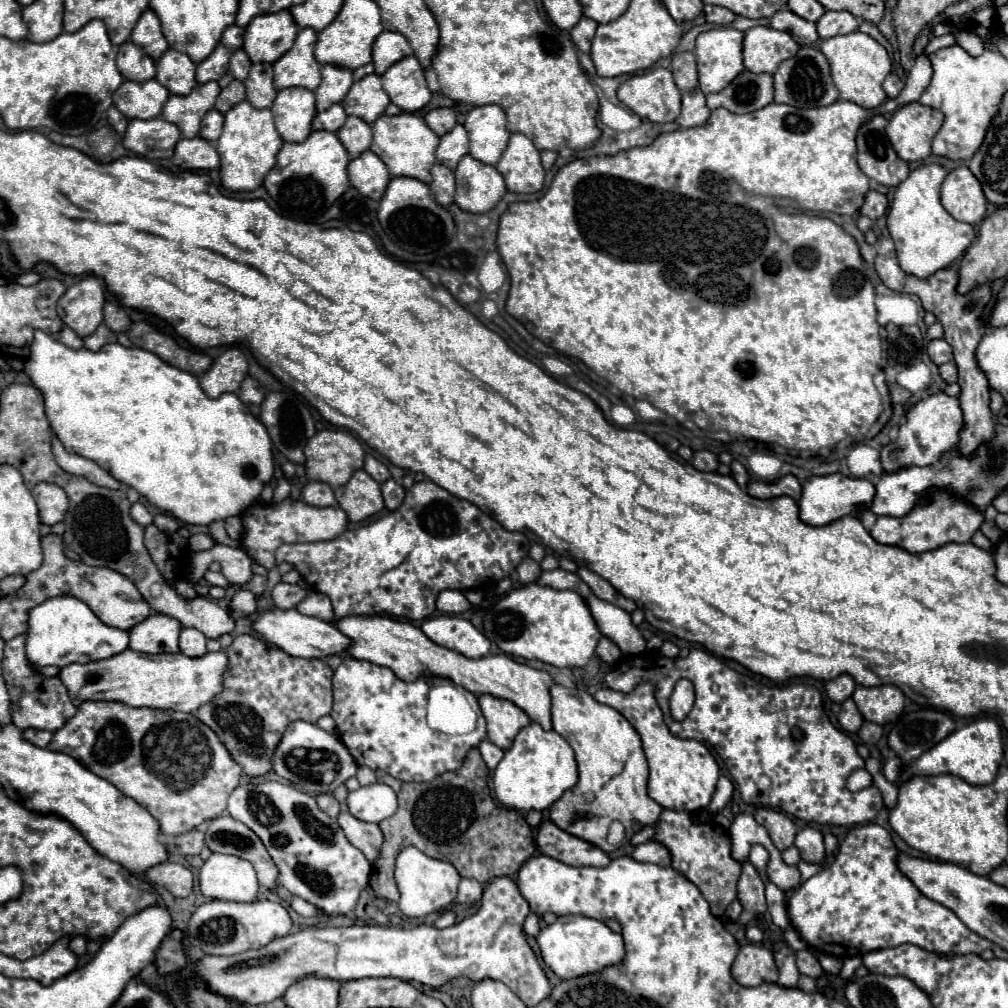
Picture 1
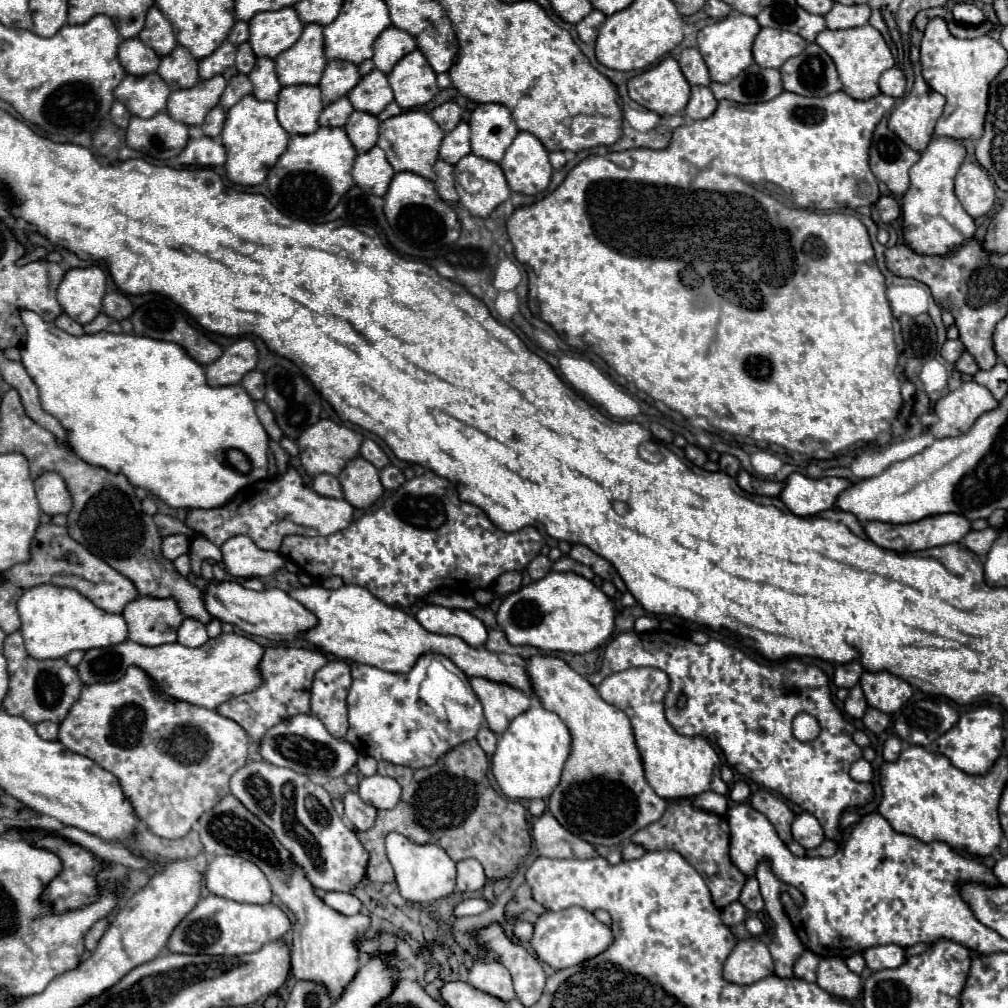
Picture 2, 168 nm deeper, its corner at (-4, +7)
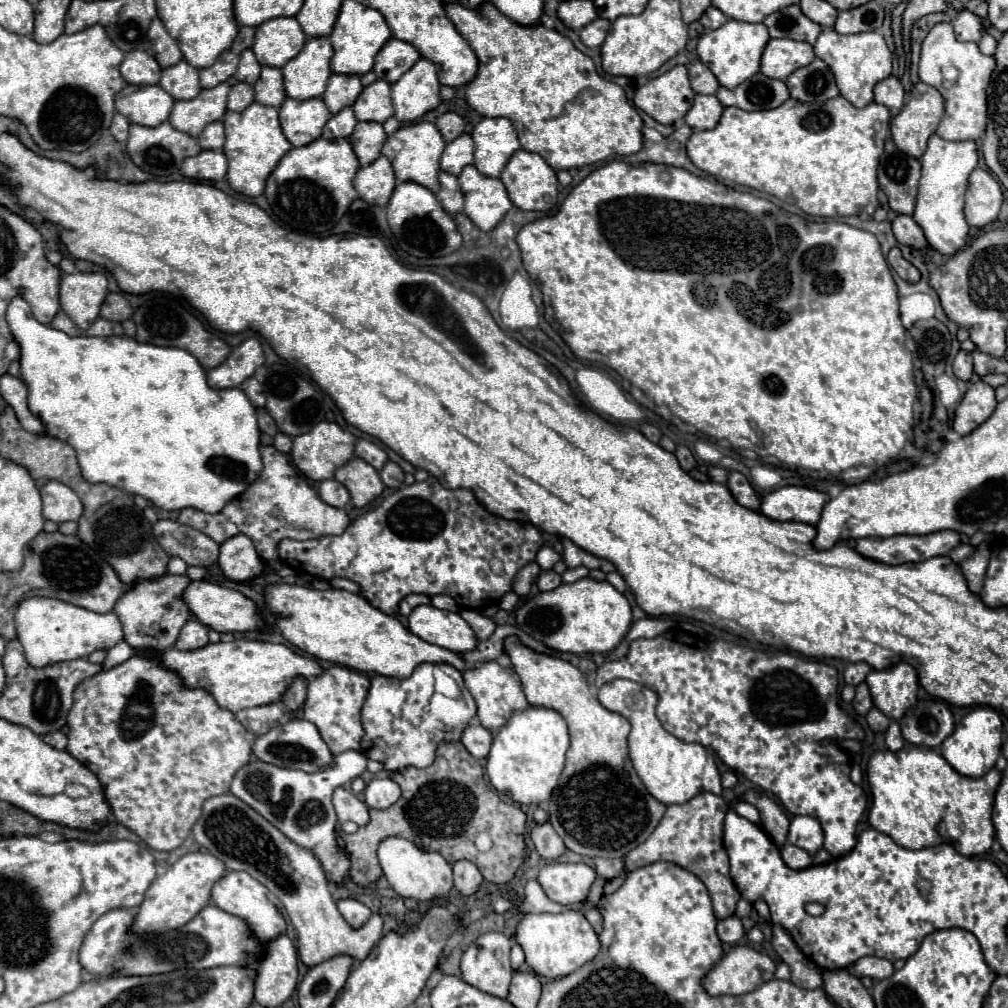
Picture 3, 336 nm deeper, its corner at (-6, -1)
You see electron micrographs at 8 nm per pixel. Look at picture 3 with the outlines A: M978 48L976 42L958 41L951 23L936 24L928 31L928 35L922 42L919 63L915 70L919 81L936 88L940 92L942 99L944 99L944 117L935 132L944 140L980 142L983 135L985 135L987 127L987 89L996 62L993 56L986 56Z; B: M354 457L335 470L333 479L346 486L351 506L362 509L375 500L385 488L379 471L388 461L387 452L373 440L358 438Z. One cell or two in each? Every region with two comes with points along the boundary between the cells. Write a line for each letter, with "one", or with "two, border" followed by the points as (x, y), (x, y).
A: one
B: two, border (354, 455), (367, 461), (378, 471)

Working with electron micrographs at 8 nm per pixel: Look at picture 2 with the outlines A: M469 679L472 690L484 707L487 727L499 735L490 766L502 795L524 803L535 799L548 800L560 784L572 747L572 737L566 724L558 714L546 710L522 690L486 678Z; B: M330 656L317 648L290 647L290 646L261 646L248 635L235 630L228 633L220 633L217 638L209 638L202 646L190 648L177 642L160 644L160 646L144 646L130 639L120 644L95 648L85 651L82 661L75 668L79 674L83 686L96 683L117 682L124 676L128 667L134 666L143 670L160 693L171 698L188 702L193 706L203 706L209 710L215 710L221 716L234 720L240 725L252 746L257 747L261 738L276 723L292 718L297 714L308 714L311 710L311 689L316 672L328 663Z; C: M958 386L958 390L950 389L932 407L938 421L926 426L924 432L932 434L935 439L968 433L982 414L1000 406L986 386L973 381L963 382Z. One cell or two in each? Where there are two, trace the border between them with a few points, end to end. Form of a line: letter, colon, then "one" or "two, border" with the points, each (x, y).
A: two, border (534, 701), (527, 709), (520, 712), (499, 735)
B: two, border (263, 647), (257, 664), (261, 679), (259, 684), (250, 691), (230, 697), (214, 709)
C: one

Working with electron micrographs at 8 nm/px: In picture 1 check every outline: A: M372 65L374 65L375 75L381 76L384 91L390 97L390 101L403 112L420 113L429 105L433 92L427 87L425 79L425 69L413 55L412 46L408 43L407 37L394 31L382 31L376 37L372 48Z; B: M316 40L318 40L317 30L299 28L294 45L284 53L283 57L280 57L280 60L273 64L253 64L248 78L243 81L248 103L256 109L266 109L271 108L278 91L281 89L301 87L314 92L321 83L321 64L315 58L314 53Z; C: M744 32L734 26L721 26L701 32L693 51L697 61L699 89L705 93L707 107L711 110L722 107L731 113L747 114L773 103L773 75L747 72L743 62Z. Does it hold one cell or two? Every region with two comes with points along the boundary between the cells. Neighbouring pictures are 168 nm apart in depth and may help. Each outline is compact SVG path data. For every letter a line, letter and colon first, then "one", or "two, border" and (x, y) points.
A: two, border (412, 55), (410, 54), (396, 61), (380, 75)
B: two, border (273, 64), (272, 82), (277, 91)
C: two, border (745, 71), (741, 72), (717, 92), (708, 93), (705, 96)

